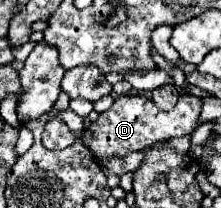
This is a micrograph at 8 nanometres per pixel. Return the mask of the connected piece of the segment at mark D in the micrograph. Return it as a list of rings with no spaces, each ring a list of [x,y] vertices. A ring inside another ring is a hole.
[[[120,96],[114,100],[110,110],[102,112],[98,120],[92,122],[88,130],[84,130],[82,142],[98,158],[126,156],[130,152],[150,148],[154,142],[192,134],[198,126],[198,118],[200,118],[200,98],[196,96],[180,96],[178,104],[166,112],[158,110],[158,106],[144,96]]]

